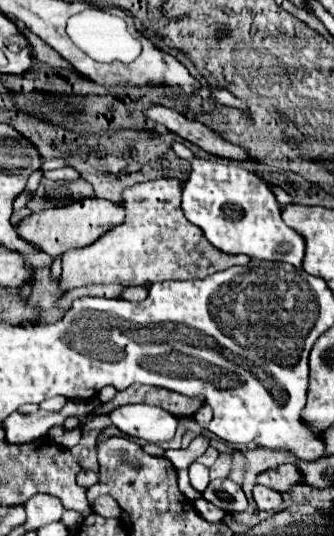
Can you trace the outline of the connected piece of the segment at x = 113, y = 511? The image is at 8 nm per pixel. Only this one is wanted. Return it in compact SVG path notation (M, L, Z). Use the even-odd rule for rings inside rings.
M100 495L100 499L94 499L94 513L102 515L102 517L122 517L122 509L118 507L118 503L112 497Z

